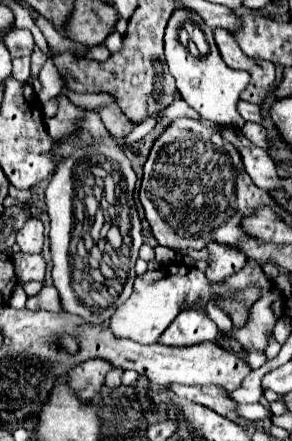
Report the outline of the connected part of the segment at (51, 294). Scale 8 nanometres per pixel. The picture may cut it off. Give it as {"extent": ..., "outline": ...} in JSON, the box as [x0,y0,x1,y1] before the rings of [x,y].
{"extent":[27,285,61,313],"outline":[[[43,285],[43,289],[35,297],[27,299],[27,307],[39,307],[43,311],[55,311],[55,313],[61,311],[57,289],[53,285]]]}

